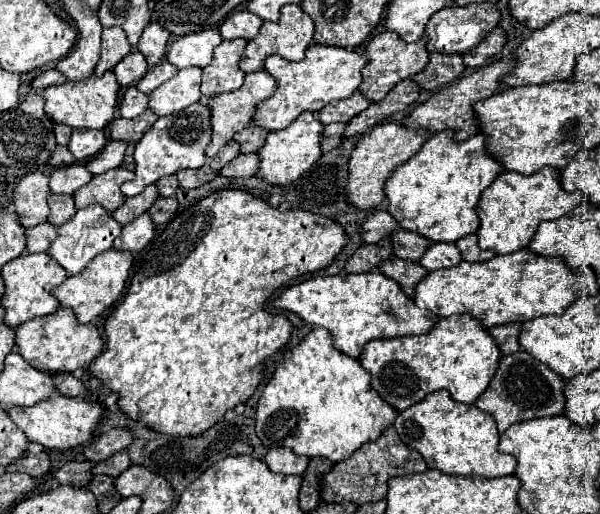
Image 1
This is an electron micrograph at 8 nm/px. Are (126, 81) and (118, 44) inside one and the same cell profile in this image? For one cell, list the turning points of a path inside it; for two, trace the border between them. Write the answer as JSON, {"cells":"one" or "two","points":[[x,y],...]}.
{"cells":"two","points":[[113,70],[113,68],[118,63],[120,63],[122,59],[124,59],[124,57],[127,57],[133,51],[133,48]]}

